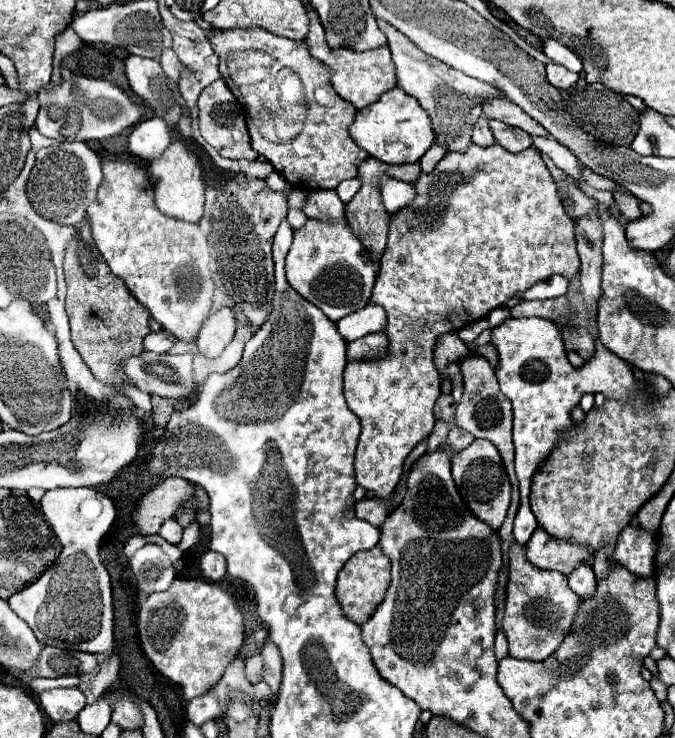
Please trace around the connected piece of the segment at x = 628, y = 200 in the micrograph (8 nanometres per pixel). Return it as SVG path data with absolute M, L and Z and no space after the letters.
M614 192L614 200L618 210L628 218L628 220L638 220L642 216L640 208L638 208L638 200L628 194L628 192Z

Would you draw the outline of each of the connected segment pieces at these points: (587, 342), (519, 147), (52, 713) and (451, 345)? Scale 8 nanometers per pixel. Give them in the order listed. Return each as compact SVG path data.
M562 328L562 336L564 336L564 344L566 344L566 350L574 350L578 352L584 360L592 358L594 356L594 338L590 336L588 330L584 328Z
M490 120L490 128L494 132L496 142L502 144L504 148L508 148L508 152L522 152L532 146L532 136L520 128L508 126L500 120Z
M56 688L40 692L40 706L54 720L74 720L86 706L86 698L78 688Z
M446 334L436 344L436 362L438 364L446 364L446 362L452 362L452 360L458 362L458 360L470 356L470 354L472 354L470 346L466 346L458 338L458 334Z

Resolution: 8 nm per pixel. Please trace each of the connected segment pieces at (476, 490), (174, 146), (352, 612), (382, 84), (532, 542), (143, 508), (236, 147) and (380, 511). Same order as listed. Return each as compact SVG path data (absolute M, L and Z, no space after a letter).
M474 440L468 448L452 456L452 476L458 486L458 492L462 494L470 510L492 528L500 528L510 506L512 486L508 482L508 476L504 472L504 464L496 446L492 446L488 440Z
M174 138L172 144L164 150L164 154L148 164L148 174L158 176L154 190L156 190L156 208L162 214L186 222L198 222L204 216L206 184L202 178L202 166L198 156L186 146L182 138Z
M374 546L368 552L356 552L346 564L344 568L338 572L338 584L336 584L336 600L344 610L344 616L352 622L356 622L358 626L362 626L372 612L376 610L376 606L384 600L384 594L390 586L390 560L388 556L382 554L380 546Z
M314 8L308 10L308 18L310 18L310 30L306 36L308 50L318 62L322 62L330 68L330 72L332 72L330 84L344 100L352 102L358 110L362 110L364 106L376 102L384 92L388 92L396 86L396 72L394 72L390 50L386 46L376 48L376 50L366 50L366 52L352 52L346 48L330 48L326 44L324 26L320 24L320 18Z
M536 528L526 544L526 558L540 570L558 570L562 574L570 574L578 564L590 560L590 550L566 540L556 540L542 528Z
M166 478L156 488L152 488L146 496L142 496L140 504L134 510L136 530L144 536L158 534L160 524L164 520L174 518L192 498L194 484L182 478Z
M222 78L212 82L208 88L202 90L198 98L198 108L200 108L200 132L202 138L218 150L222 158L230 160L258 160L258 152L252 150L250 146L250 132L246 126L246 116L242 104L232 96L230 88Z
M404 480L398 484L394 494L396 494L394 500L388 500L388 502L386 500L378 500L378 498L364 498L364 500L356 502L356 516L360 520L366 520L370 524L380 526L386 520L386 516L402 502L402 498L406 494L406 482Z

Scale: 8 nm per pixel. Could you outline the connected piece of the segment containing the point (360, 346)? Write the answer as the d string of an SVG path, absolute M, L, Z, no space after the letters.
M382 332L368 334L348 344L348 360L368 360L368 358L382 358L388 352L388 338Z

